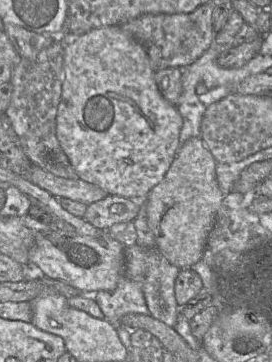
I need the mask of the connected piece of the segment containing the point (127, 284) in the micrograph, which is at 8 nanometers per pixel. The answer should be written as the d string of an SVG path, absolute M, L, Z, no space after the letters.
M122 277L114 291L97 291L92 298L97 302L105 319L115 328L126 314L149 315L140 284Z

